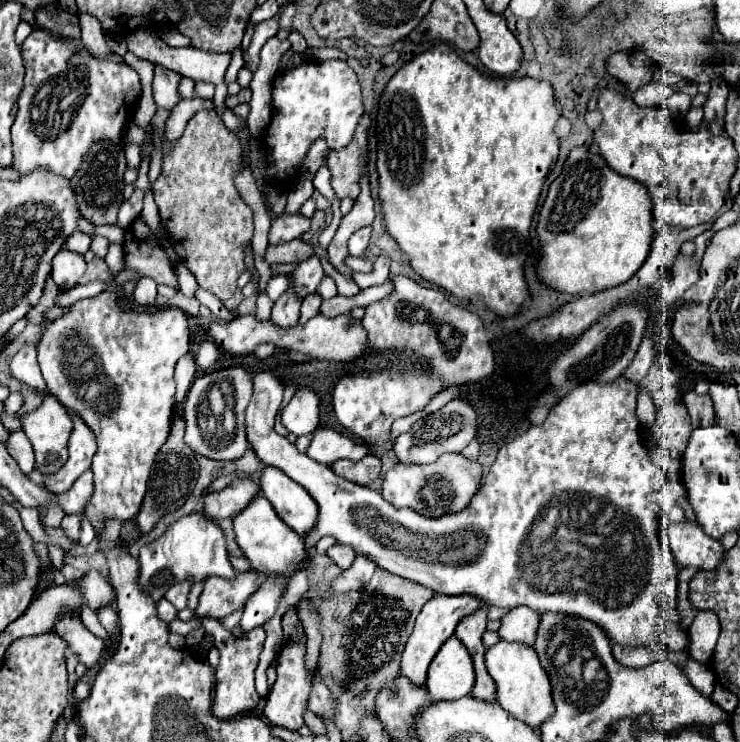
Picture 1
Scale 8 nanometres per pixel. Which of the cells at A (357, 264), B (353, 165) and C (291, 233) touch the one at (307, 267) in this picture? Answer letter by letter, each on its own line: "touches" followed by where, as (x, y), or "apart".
A: apart
B: apart
C: apart

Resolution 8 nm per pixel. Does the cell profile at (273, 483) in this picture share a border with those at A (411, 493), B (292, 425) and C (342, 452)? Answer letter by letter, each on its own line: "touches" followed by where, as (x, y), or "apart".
A: apart
B: apart
C: apart

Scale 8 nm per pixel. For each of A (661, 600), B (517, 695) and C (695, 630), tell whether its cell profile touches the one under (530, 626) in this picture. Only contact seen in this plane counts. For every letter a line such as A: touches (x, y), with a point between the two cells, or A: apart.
A: touches (525, 606)
B: touches (516, 642)
C: apart

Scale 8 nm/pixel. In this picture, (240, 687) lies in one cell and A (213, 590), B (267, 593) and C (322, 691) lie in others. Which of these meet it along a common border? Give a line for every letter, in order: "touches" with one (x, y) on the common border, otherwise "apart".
A: touches (206, 617)
B: touches (252, 628)
C: apart

